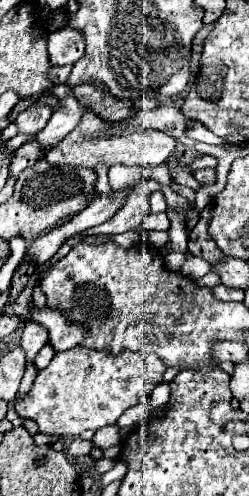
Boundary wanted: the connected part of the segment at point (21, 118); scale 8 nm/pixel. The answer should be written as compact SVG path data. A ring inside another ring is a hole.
M38 104L36 108L30 106L28 110L20 112L16 116L16 124L20 126L20 134L36 134L36 132L40 132L48 124L52 112L54 110L48 104Z

